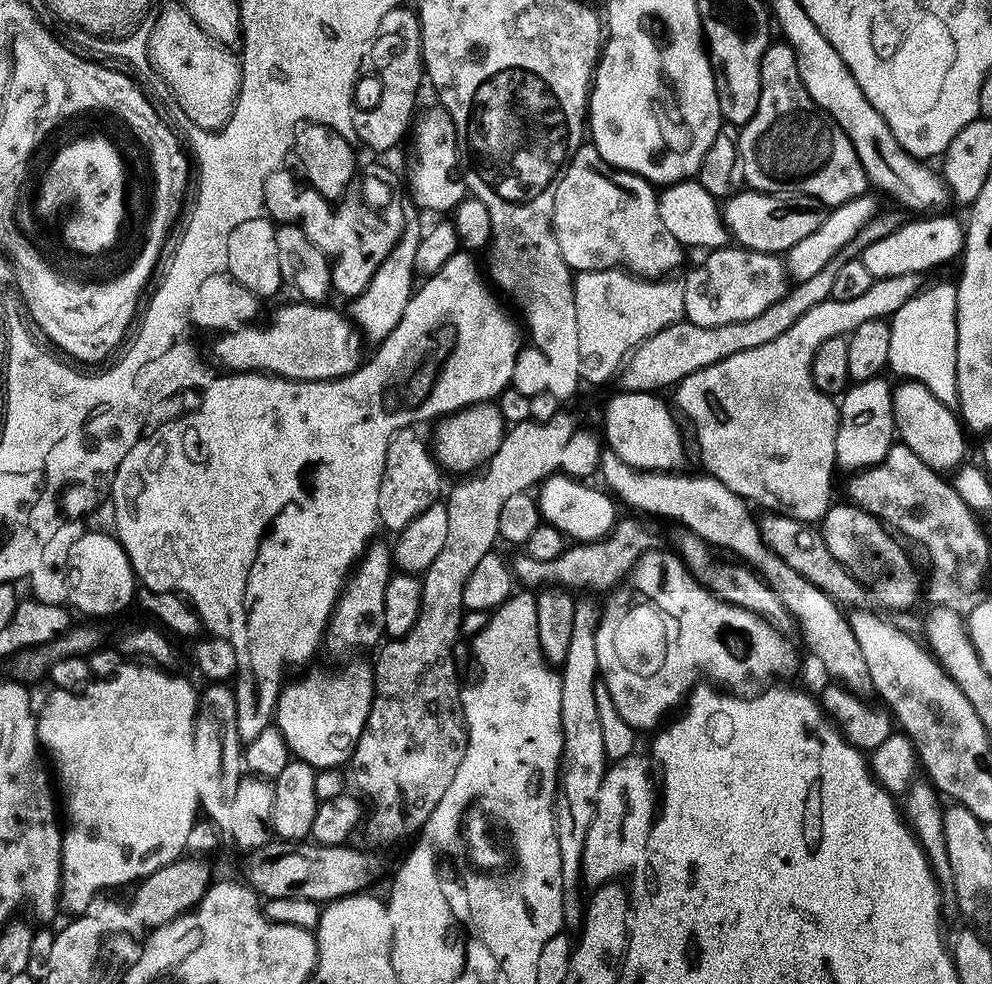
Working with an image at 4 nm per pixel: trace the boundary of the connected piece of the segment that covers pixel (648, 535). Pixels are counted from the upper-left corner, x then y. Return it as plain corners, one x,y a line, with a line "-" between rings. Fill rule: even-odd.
621,519
614,531
602,540
573,543
550,562
538,562
527,554
520,554
516,561
511,561
510,567
515,579
519,583
521,580
524,583
521,585
528,590
551,589
555,586
565,590
593,588
594,591
604,594
615,588
628,575
640,556
652,547
652,532
646,525
639,524
636,520

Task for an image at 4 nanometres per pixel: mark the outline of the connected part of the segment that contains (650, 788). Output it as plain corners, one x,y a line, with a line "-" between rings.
640,754
617,760
604,774
596,799
594,822
586,834
586,846
582,854
583,883
595,890
602,884
613,883
623,872
639,869
644,863
644,852
648,848
648,835
658,811
658,792
648,773
649,761

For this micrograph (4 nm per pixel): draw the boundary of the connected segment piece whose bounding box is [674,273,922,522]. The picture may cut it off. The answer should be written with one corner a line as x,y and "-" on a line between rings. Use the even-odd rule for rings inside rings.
918,273
902,274
900,277
886,277
884,279
873,279
872,285
864,294
858,298
847,299
845,301
836,301
831,298
822,302
818,302
816,306
811,306
800,318
794,322
794,326
790,326
790,330
786,330
786,334
778,334
778,338
774,338
774,342
765,342
762,346
754,346
754,350
742,350
738,354
730,354
730,358
722,358
722,362
714,362
714,366
706,366
702,370
698,370
694,374
690,374
674,389
676,395
675,407
680,407
679,415
692,423
692,432
696,435
696,448
700,451
700,460
704,463
703,471
707,475
722,482
729,487
734,494
743,497
748,502
753,500
764,500
769,496
777,509
783,510
787,515
799,518
801,521
816,522
819,521
834,503
832,497
832,471
837,471
838,465
835,456
835,439
838,436
840,410
837,401
831,395
820,392
815,380
812,377
812,363
815,360
816,351
822,346
827,339
835,336
847,337
849,332
858,330
858,326
862,326
862,322
870,322
877,318
890,318
898,310
902,310
902,306
906,306
906,302
910,302
910,298
914,298
920,293
922,287
922,276

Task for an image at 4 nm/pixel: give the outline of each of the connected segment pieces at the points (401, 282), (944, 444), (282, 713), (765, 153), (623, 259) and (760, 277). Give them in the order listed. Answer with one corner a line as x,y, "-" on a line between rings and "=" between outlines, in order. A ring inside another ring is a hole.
412,222
405,223
396,244
390,250
390,254
387,254
386,258
383,259
382,264
378,266
378,270
374,272
374,278
370,278
366,290
351,301
351,323
356,325
365,341
379,342
385,340
394,330
394,326
398,326
398,322
408,305
408,300
418,284
414,254
418,254
421,235
422,228
412,224
=
901,379
892,389
895,435
899,443
910,446
926,466
941,474
951,473
965,463
962,420
949,405
943,404
926,386
916,380
=
348,664
337,676
304,676
301,680
285,683
276,697
274,726
286,738
289,753
295,759
306,762
317,770
321,768
340,768
347,765
352,752
362,738
366,718
370,718
372,699
376,693
376,682
371,667
364,664
=
783,42
769,43
766,54
762,54
758,110
754,110
754,118
739,129
736,151
743,183
757,192
809,196
825,206
835,206
865,195
870,188
850,138
846,138
842,129
816,105
814,98
806,94
806,86
802,86
802,78
798,78
794,50
=
590,142
581,143
580,149
572,155
572,160
564,170
563,176
558,182
558,194
554,198
554,214
552,215
552,227
556,230
556,241
558,242
558,250
562,250
562,258
568,263
569,268
577,273
581,272
601,272
604,268
621,268
632,273
634,276
641,278
664,278
672,272
684,260
685,245
678,242
678,238
674,238
674,234
670,234
670,230
666,230
666,226
662,223
662,218
658,214
658,192
648,181
643,180
641,176
636,176
632,172
622,172
617,170
613,164
608,164
600,157
598,150
=
725,246
709,251
708,256
688,277
683,277
684,316
698,326
726,326
726,322
746,322
758,318
762,310
770,310
790,289
790,277
785,261
779,255
753,252
741,246

